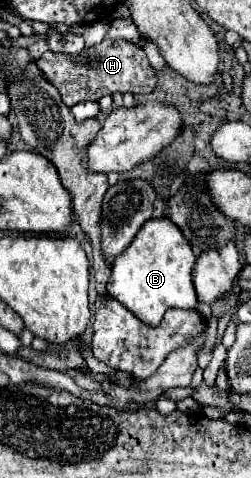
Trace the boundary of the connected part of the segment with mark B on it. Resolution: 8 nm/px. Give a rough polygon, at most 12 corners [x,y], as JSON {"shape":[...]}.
{"shape":[[150,219],[116,257],[108,293],[156,327],[194,309],[194,253]]}

